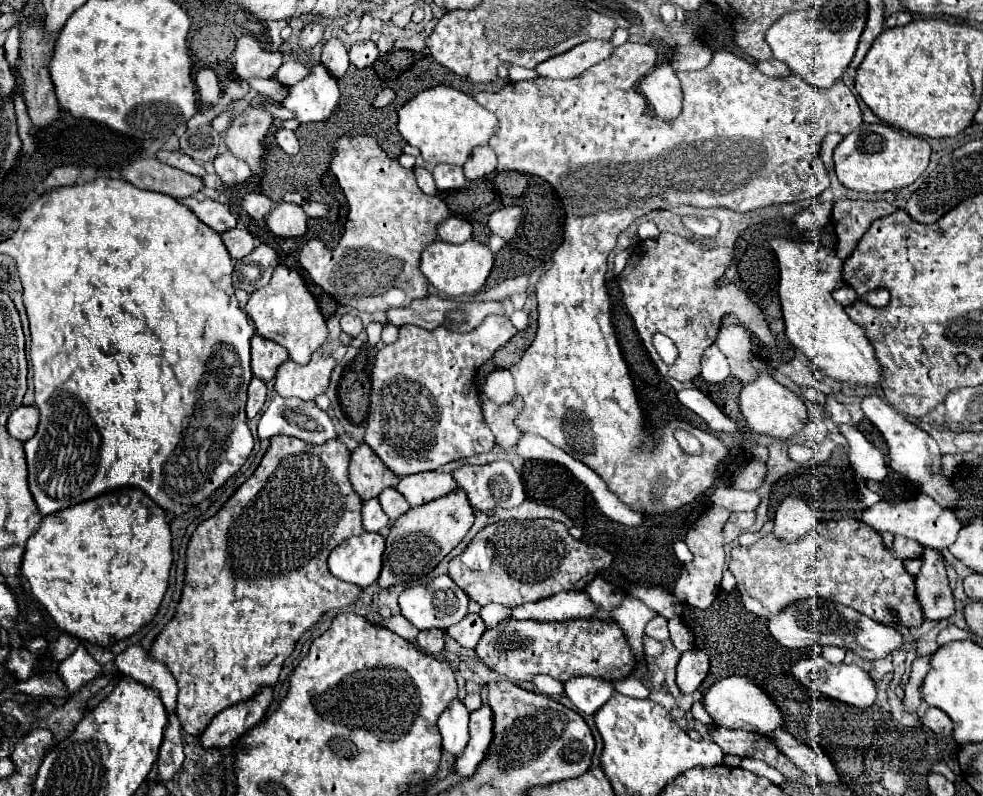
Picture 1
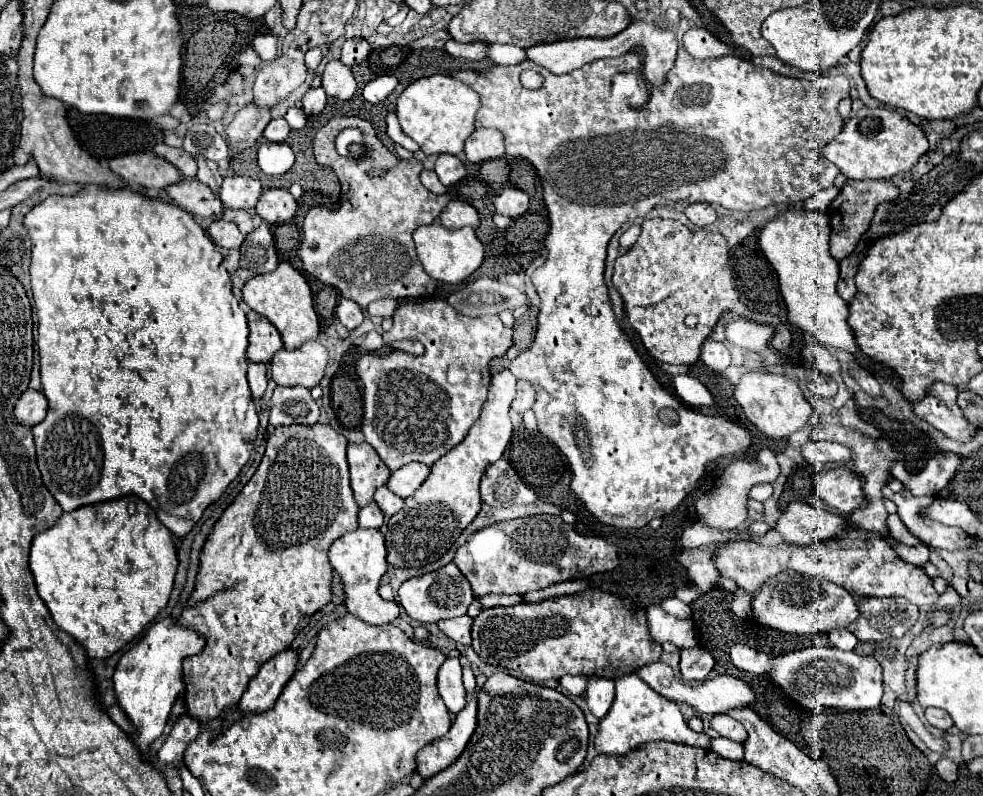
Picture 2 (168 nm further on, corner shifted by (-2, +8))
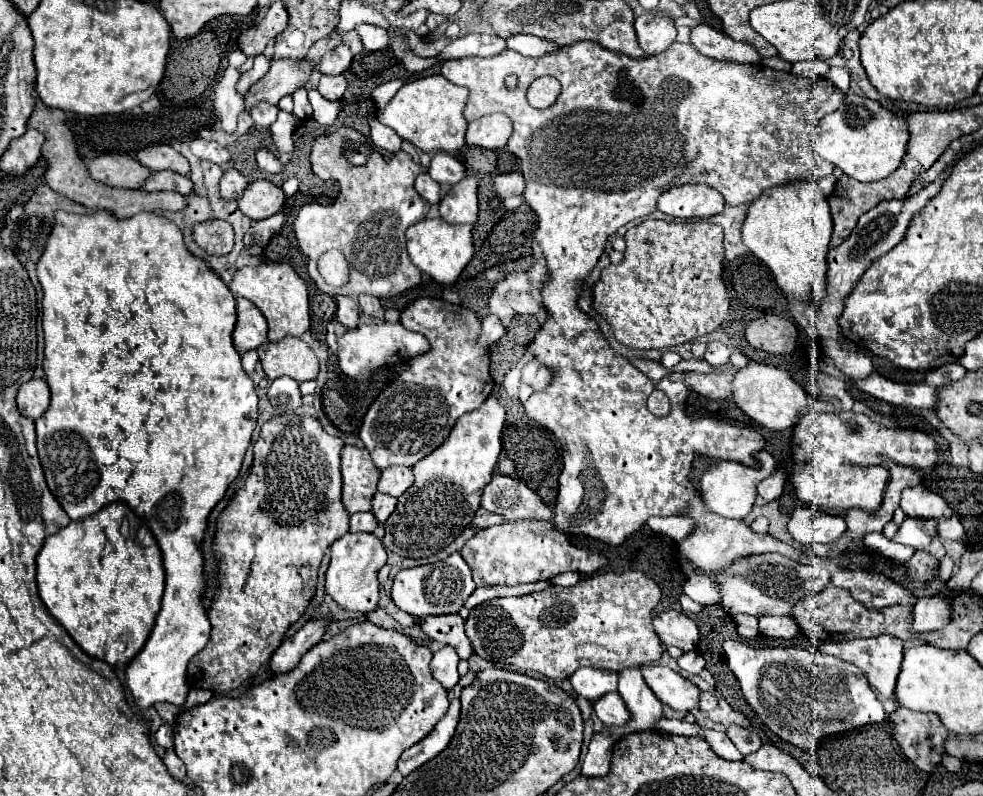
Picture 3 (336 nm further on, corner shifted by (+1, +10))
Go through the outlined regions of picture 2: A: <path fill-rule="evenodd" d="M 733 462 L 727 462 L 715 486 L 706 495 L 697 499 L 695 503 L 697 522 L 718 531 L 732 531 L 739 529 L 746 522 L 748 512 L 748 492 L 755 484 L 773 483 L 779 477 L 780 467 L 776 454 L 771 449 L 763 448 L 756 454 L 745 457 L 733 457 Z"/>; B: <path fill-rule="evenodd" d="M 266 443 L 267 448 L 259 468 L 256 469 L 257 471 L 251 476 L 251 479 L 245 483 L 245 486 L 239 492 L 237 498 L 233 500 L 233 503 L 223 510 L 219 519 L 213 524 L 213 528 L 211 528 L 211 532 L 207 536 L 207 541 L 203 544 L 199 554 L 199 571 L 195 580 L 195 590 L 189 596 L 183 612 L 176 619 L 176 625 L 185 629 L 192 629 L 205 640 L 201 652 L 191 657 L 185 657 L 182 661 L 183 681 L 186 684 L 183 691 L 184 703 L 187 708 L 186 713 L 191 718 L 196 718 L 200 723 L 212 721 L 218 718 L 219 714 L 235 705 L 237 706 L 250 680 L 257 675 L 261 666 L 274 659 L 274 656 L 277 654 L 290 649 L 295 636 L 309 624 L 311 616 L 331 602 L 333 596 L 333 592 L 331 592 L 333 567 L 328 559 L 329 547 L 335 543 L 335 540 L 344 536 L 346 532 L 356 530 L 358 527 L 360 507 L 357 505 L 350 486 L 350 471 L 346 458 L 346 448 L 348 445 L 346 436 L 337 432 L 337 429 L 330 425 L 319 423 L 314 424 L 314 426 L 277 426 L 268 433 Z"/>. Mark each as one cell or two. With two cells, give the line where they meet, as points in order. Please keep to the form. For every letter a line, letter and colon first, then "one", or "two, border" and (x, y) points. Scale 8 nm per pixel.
A: one
B: one

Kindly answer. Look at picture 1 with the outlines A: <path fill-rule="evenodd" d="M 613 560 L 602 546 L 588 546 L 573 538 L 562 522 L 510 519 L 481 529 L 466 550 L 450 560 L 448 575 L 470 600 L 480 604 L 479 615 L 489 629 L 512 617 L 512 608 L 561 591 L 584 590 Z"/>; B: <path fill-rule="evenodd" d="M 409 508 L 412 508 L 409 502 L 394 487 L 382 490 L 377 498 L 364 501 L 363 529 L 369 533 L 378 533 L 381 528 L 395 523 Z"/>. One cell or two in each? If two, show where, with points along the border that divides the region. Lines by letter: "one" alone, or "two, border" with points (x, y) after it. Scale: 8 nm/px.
A: two, border (481, 607), (491, 602), (497, 602), (511, 609)
B: two, border (377, 498), (380, 508), (391, 523)

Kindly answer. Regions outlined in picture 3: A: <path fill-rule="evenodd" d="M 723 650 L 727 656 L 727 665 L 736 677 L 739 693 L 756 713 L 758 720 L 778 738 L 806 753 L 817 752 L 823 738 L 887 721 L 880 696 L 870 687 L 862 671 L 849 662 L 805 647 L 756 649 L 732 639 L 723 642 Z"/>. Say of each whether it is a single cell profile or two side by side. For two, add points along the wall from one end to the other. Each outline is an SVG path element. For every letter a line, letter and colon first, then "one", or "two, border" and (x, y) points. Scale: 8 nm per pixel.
A: one

